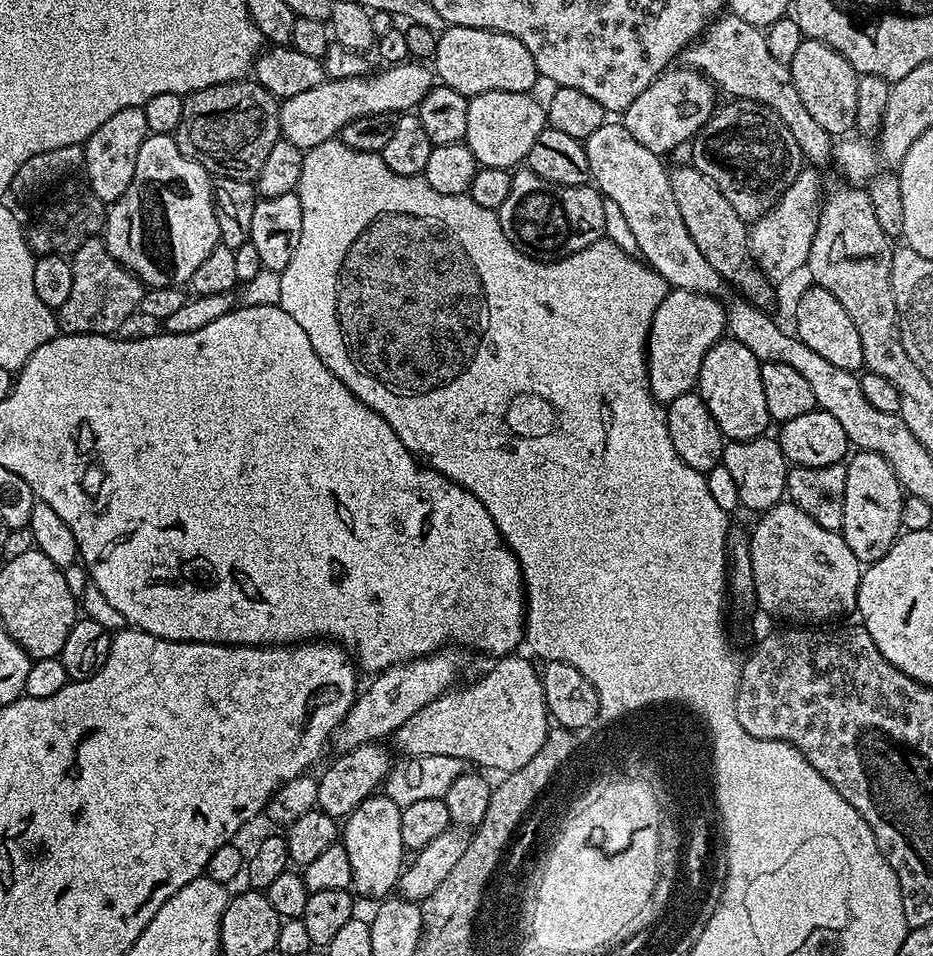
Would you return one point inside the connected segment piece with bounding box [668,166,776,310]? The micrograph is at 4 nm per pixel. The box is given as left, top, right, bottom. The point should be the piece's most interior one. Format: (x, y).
(718, 230)

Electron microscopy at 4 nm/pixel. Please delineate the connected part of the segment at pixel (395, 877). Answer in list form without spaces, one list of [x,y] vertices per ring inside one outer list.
[[[389,796],[366,797],[343,821],[342,843],[350,858],[352,888],[357,897],[369,896],[372,902],[379,902],[399,885],[400,873],[406,867],[403,862],[406,849],[402,842],[400,807]]]

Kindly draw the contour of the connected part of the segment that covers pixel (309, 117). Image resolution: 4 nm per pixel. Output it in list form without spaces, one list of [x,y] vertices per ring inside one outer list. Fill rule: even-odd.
[[[405,61],[403,64],[391,65],[384,72],[360,76],[358,78],[340,79],[340,80],[325,80],[322,86],[316,86],[311,90],[306,90],[305,93],[296,94],[285,97],[281,101],[279,108],[279,128],[281,137],[294,143],[304,151],[308,151],[314,146],[321,145],[322,142],[335,139],[341,129],[344,128],[348,122],[353,121],[354,118],[366,116],[378,116],[402,114],[416,107],[425,94],[434,86],[433,71],[423,63]]]

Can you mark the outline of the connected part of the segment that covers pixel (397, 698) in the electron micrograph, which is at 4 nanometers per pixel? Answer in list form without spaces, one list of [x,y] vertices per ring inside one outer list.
[[[449,646],[438,652],[431,652],[429,656],[422,656],[419,660],[409,660],[407,664],[395,664],[385,668],[383,672],[373,675],[371,677],[372,685],[365,692],[363,689],[357,695],[346,718],[337,726],[330,741],[331,747],[333,749],[336,747],[337,753],[349,752],[363,744],[382,742],[391,737],[392,733],[398,730],[398,726],[402,726],[402,722],[406,722],[410,718],[410,714],[422,710],[422,706],[434,702],[457,683],[455,680],[456,675],[460,672],[460,656],[456,652],[459,651],[455,647]]]

